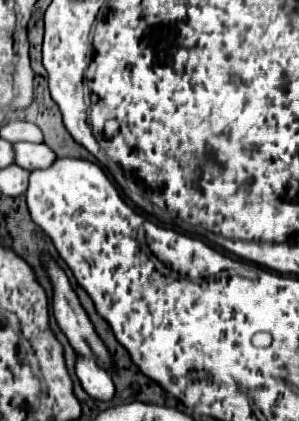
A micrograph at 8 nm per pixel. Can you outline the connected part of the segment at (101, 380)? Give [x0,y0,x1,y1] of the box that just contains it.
[75,357,115,401]

